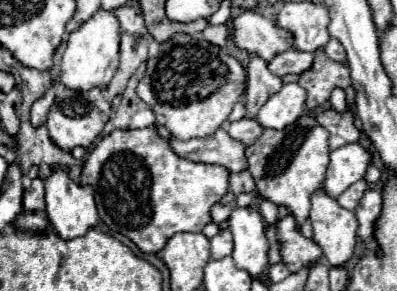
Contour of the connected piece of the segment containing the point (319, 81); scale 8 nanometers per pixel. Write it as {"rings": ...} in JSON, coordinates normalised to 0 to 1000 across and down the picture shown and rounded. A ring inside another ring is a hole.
{"rings":[[[806,165],[796,179],[796,206],[791,227],[756,254],[756,282],[751,282],[771,316],[771,364],[781,378],[811,364],[826,337],[831,316],[856,296],[856,302],[877,302],[882,296],[882,241],[861,220],[846,220],[841,206],[826,206],[826,192],[816,186],[816,172]]]}

